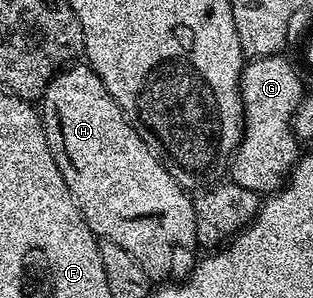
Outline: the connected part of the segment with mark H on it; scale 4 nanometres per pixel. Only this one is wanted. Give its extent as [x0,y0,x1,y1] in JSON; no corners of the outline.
[40,63,196,278]

